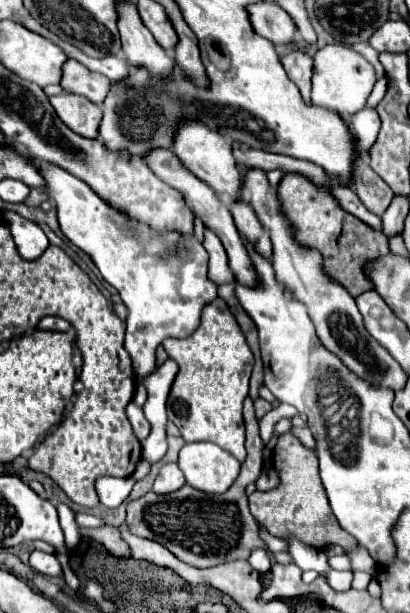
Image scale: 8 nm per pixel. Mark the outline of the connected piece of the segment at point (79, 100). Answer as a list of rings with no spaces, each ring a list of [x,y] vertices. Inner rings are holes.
[[[61,93],[55,97],[49,97],[51,105],[55,107],[59,119],[81,137],[95,139],[99,121],[101,121],[101,107],[93,101],[87,101],[87,97],[79,97],[73,93]]]

